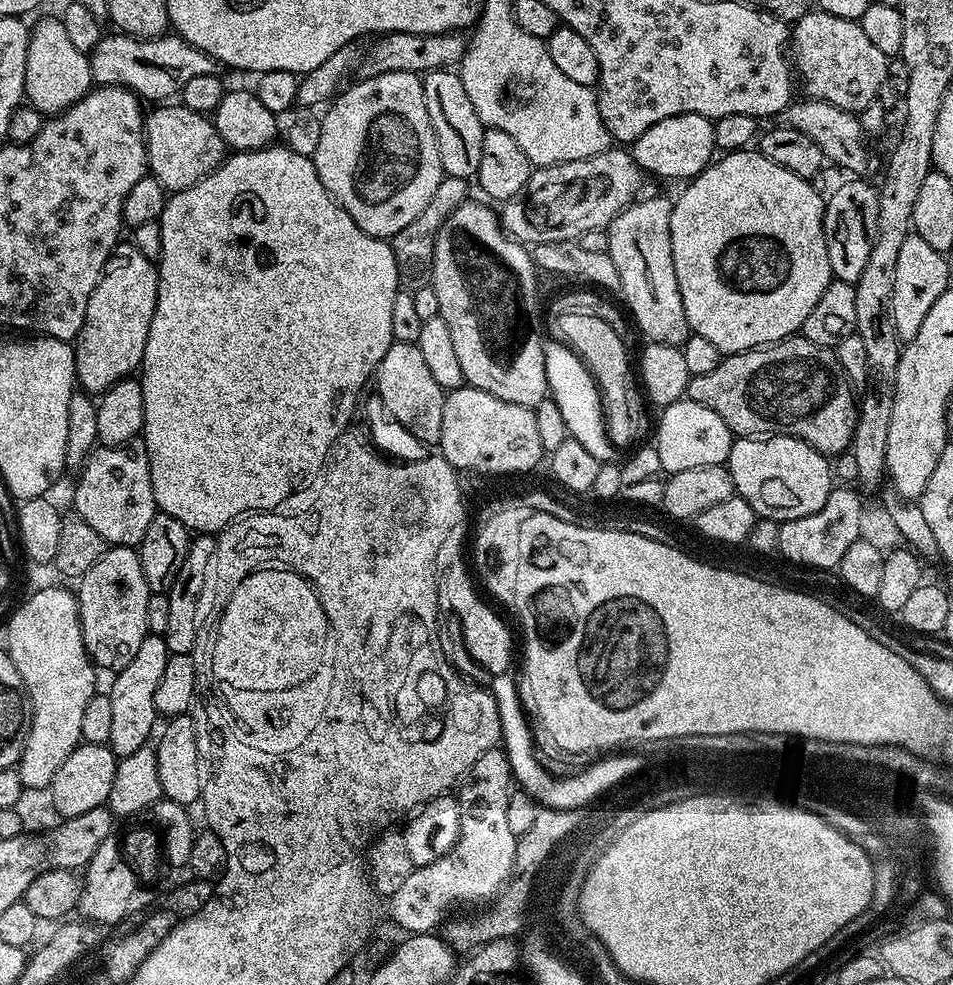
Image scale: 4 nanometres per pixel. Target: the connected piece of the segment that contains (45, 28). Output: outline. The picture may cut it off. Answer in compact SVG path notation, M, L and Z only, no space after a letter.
M53 15L38 21L36 25L33 23L26 50L24 100L45 117L51 118L77 104L93 87L88 56L71 44L66 26L60 19Z

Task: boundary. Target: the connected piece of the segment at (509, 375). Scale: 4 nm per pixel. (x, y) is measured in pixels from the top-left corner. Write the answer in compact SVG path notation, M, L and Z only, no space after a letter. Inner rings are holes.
M472 198L465 199L464 203L459 204L454 210L454 214L450 214L450 218L446 218L446 222L438 230L436 241L434 242L432 283L430 286L438 294L439 316L444 319L446 326L450 326L450 338L454 341L454 350L458 353L458 363L462 366L462 374L465 381L471 387L478 390L486 390L506 402L517 404L518 406L526 406L534 410L538 406L538 402L549 399L550 396L546 376L546 362L543 358L543 346L546 340L544 336L540 337L540 328L542 332L542 320L540 324L540 296L536 293L538 269L536 263L532 260L531 251L525 245L521 244L519 240L512 239L500 225L500 217L497 209L489 206L487 203L484 204L475 204Z

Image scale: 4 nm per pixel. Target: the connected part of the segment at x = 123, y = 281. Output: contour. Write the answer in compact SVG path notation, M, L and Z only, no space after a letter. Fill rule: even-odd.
M137 250L117 251L108 260L94 294L90 294L82 330L74 341L76 379L85 393L102 394L119 380L129 379L143 365L159 281L157 265Z

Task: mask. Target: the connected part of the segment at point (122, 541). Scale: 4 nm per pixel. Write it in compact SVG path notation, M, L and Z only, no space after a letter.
M143 443L125 444L123 448L105 448L97 446L88 453L88 459L79 469L80 477L76 480L76 493L72 500L76 503L75 515L81 516L102 538L112 546L136 546L146 534L146 526L156 517L158 511L154 490L150 482L150 466L148 465L148 450Z

